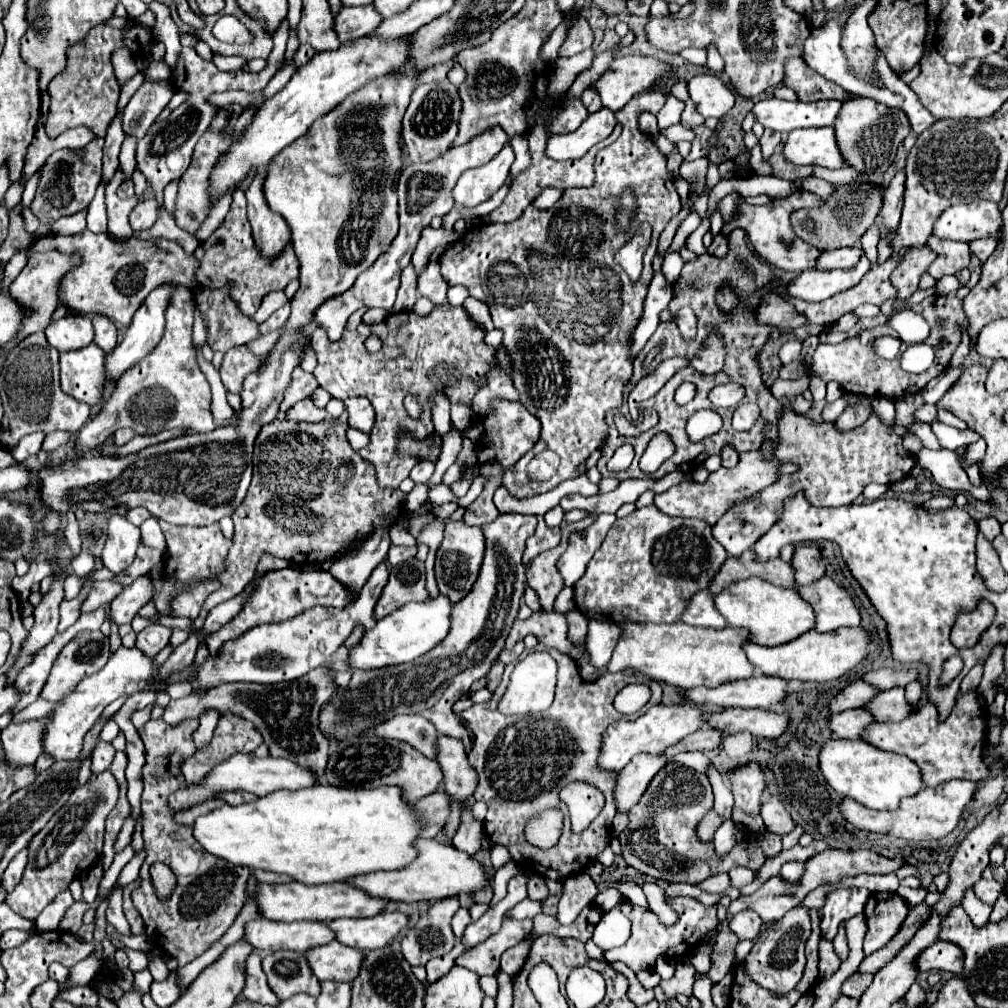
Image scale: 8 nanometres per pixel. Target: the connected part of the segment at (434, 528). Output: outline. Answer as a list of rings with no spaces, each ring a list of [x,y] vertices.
[[[438,518],[438,520],[427,524],[417,539],[418,542],[424,543],[429,548],[426,558],[426,574],[428,574],[426,588],[428,588],[428,592],[430,592],[432,598],[438,596],[438,588],[436,588],[436,580],[434,580],[434,564],[436,552],[443,540],[444,526],[443,521]]]

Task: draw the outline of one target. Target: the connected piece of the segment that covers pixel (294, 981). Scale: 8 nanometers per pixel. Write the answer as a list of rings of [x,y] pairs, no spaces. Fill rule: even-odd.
[[[278,950],[276,954],[268,954],[262,960],[262,968],[268,976],[268,984],[280,1000],[286,1000],[294,994],[306,992],[316,996],[320,992],[320,982],[312,974],[304,952],[294,950]]]

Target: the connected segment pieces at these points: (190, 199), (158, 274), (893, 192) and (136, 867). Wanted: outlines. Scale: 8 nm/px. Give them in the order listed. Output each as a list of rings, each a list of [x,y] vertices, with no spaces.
[[[224,110],[218,112],[218,116],[214,118],[212,126],[210,126],[210,128],[206,130],[206,134],[198,140],[198,144],[196,144],[196,148],[194,148],[194,154],[192,154],[192,162],[190,162],[188,170],[182,174],[180,184],[178,184],[176,224],[178,224],[182,230],[190,232],[190,234],[194,234],[194,232],[200,228],[200,224],[202,224],[202,222],[206,220],[206,216],[208,216],[208,210],[212,208],[212,200],[208,198],[208,192],[206,192],[206,188],[208,188],[208,176],[210,176],[212,166],[214,166],[214,162],[218,160],[218,156],[220,156],[222,152],[226,152],[228,146],[230,146],[230,142],[232,142],[230,138],[224,138],[224,136],[222,136],[224,126],[228,124],[228,116],[230,116],[230,112],[224,112]]]
[[[84,230],[74,236],[46,236],[38,240],[30,252],[44,252],[54,248],[74,250],[82,254],[80,268],[68,272],[62,280],[60,302],[82,314],[92,312],[108,316],[122,326],[130,326],[134,312],[148,296],[148,292],[156,286],[164,282],[174,282],[190,289],[197,287],[195,278],[196,270],[200,268],[200,260],[194,254],[184,254],[184,250],[176,246],[176,242],[168,242],[166,238],[116,240],[110,234],[94,234],[90,230]]]
[[[900,170],[890,186],[884,192],[884,204],[880,210],[882,216],[882,224],[886,228],[886,232],[896,232],[898,224],[900,224],[900,212],[902,212],[902,192],[904,192],[904,170]]]
[[[143,848],[138,854],[136,854],[130,862],[128,862],[122,869],[113,889],[115,887],[124,888],[126,885],[139,878],[139,871],[142,863],[146,858],[146,852]]]

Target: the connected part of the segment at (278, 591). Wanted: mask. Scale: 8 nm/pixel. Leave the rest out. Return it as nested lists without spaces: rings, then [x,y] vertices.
[[[290,566],[290,568],[284,568],[284,570],[276,570],[276,572],[268,572],[266,576],[260,578],[258,590],[252,594],[252,598],[242,608],[238,618],[234,618],[226,626],[222,626],[218,632],[208,636],[208,650],[212,654],[216,654],[218,648],[222,646],[222,642],[238,638],[242,632],[246,632],[252,626],[270,624],[270,622],[286,622],[288,618],[296,618],[296,614],[302,614],[304,610],[308,610],[312,606],[344,608],[346,604],[348,604],[346,588],[340,582],[336,582],[332,578],[332,574],[328,574],[328,572],[322,572],[322,570],[304,572],[304,570],[296,568],[296,566]]]

